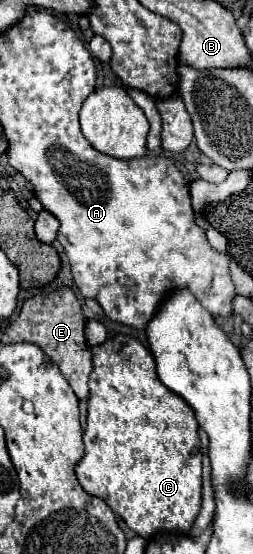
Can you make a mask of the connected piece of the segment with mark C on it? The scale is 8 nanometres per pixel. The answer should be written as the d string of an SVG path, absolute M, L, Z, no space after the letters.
M113 335L105 343L91 347L93 373L89 377L89 415L83 435L85 455L77 463L75 473L81 487L103 499L115 515L119 515L129 529L141 537L157 531L189 533L201 509L201 441L199 423L193 409L177 393L167 389L155 369L153 355L147 347L129 335Z

